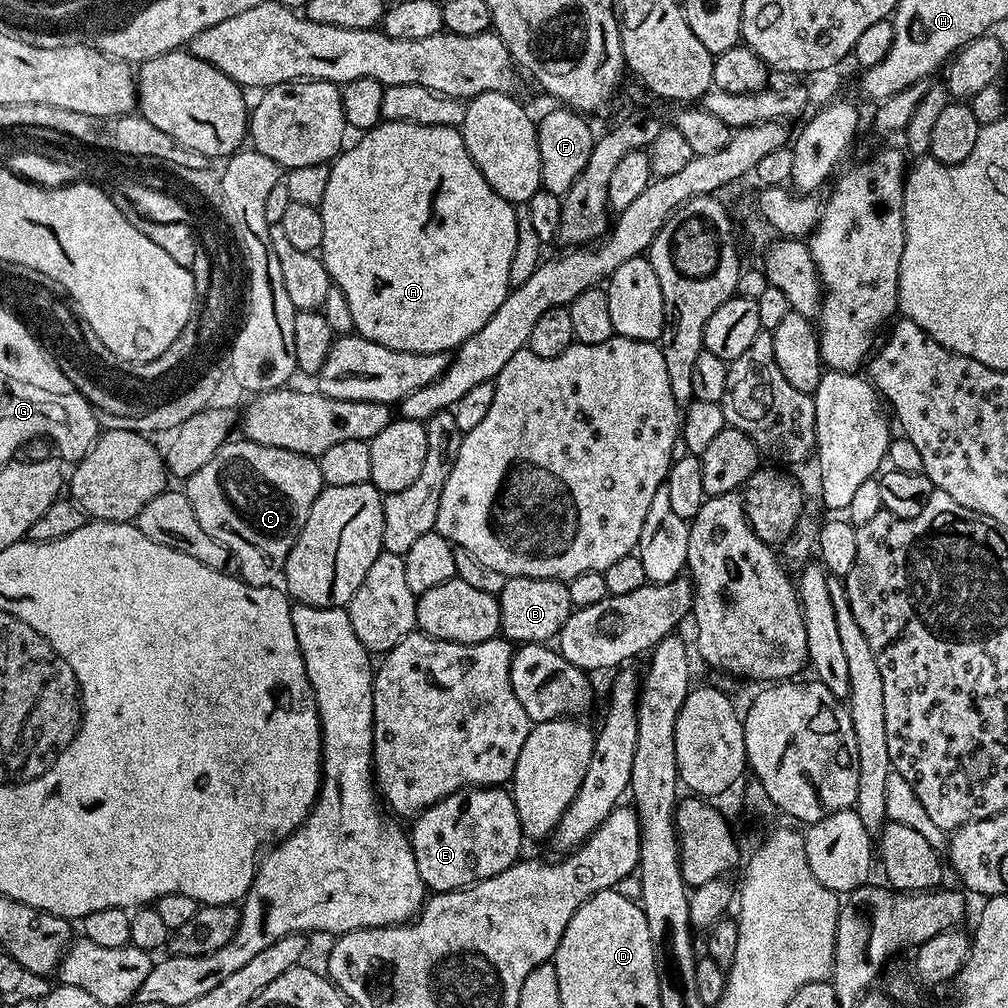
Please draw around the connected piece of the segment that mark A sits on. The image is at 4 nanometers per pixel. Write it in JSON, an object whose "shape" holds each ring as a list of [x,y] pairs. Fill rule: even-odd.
{"shape":[[[384,120],[363,133],[359,139],[357,144],[349,143],[331,161],[326,194],[318,205],[322,214],[322,246],[319,253],[328,275],[332,277],[333,285],[340,288],[342,294],[346,294],[346,302],[350,302],[350,314],[356,320],[355,331],[370,342],[378,342],[378,346],[403,352],[451,353],[465,344],[475,332],[482,330],[494,310],[498,310],[498,306],[502,306],[508,297],[510,258],[514,258],[514,242],[518,242],[515,209],[493,190],[490,182],[486,182],[466,150],[464,133],[459,127],[415,124],[409,120]]]}

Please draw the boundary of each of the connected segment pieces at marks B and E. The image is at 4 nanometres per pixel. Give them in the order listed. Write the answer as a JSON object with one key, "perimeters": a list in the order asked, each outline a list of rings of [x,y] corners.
{"perimeters":[[[[509,576],[505,579],[502,590],[498,593],[498,599],[500,601],[500,631],[503,639],[515,642],[517,645],[543,644],[555,641],[560,635],[566,618],[570,618],[570,614],[574,610],[570,602],[570,590],[567,583],[562,580]]],[[[500,786],[490,788],[459,788],[446,798],[431,804],[411,821],[410,839],[414,862],[418,862],[418,874],[422,874],[425,889],[433,893],[455,892],[457,888],[466,888],[477,884],[479,880],[502,874],[510,865],[521,859],[520,843],[526,837],[520,831],[518,810],[512,801],[511,791]]]]}

